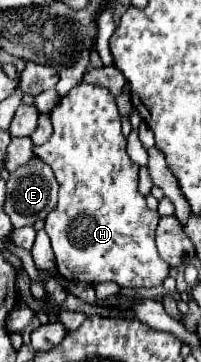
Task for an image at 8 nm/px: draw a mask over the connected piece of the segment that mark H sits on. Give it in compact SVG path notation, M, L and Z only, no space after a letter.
M77 85L51 111L53 135L45 145L33 147L35 155L43 159L55 173L59 183L59 201L45 219L45 231L51 239L57 271L67 281L101 283L113 281L119 287L155 287L169 277L169 265L155 249L155 227L159 213L151 211L145 197L137 191L139 167L125 151L125 137L121 133L121 117L115 97L99 85Z

